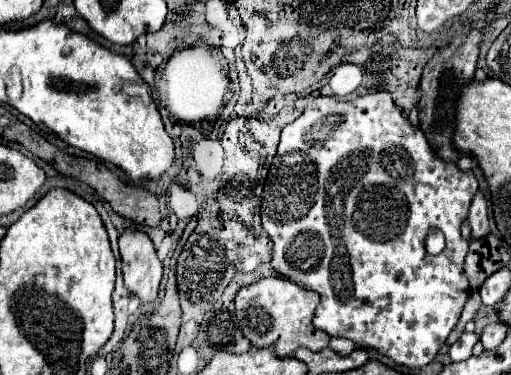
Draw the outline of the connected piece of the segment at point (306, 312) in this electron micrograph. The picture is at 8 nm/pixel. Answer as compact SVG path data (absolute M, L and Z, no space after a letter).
M268 277L242 287L234 299L234 305L244 337L248 337L258 349L274 347L278 357L286 357L292 355L298 347L306 347L310 351L322 351L328 347L330 335L312 325L318 301L320 297L316 291L306 291L282 277Z

